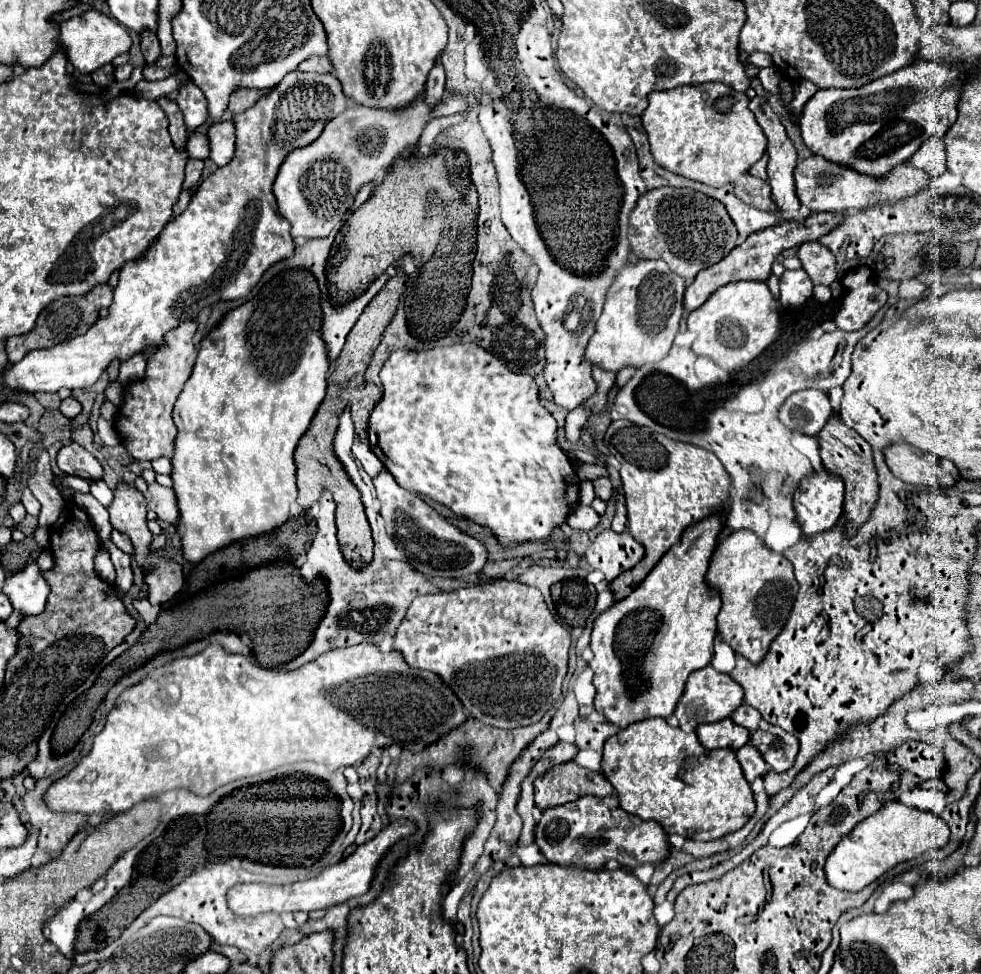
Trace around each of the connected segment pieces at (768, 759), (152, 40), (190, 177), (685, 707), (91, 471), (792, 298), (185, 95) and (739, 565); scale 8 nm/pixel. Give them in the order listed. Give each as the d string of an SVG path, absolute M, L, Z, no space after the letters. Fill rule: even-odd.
M768 726L768 730L756 730L750 734L750 744L762 754L764 762L774 772L784 772L794 764L798 752L796 736L784 732L780 726Z
M142 32L140 34L140 46L142 46L142 54L144 54L148 64L154 64L156 58L162 54L158 36L154 32Z
M188 158L186 162L186 168L184 168L184 182L182 182L182 192L188 192L194 184L198 184L200 180L200 174L202 174L202 160L192 160Z
M706 666L690 674L684 694L674 710L674 716L680 720L680 726L690 724L692 728L698 728L700 724L710 724L728 718L742 704L742 698L744 698L742 688L728 674L716 672L712 666Z
M70 442L60 448L58 468L63 474L78 476L89 481L102 478L100 462L76 442Z
M786 270L780 278L780 304L786 308L802 306L812 296L812 282L804 270Z
M182 82L178 88L178 108L184 116L184 124L190 132L194 132L202 120L206 118L206 98L202 94L202 90L192 84L192 82Z
M734 530L718 544L708 570L708 582L722 594L718 634L734 652L758 664L768 652L770 642L786 624L798 594L798 582L790 560L764 546L752 530ZM762 592L766 592L766 596L762 596Z

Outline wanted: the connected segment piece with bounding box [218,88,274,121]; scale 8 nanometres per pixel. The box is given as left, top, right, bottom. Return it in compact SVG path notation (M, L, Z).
M242 88L238 92L234 92L230 98L228 112L218 121L230 120L233 115L242 113L252 107L260 98L268 95L274 88L257 90Z

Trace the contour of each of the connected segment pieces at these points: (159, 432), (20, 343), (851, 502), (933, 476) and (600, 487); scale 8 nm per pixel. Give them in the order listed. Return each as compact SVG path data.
M196 320L182 322L178 328L164 336L164 344L156 348L156 352L146 362L146 372L142 378L136 378L124 386L124 398L118 408L114 426L116 432L126 446L128 454L138 462L152 462L156 458L172 458L176 444L176 424L172 420L172 410L182 392L186 380L190 378L192 366L188 358L194 354L194 338Z
M98 284L96 288L92 288L92 292L88 292L84 296L62 296L58 302L48 304L40 312L36 326L28 334L24 334L24 336L12 336L12 338L6 340L6 356L8 356L8 362L10 364L16 364L30 350L50 348L50 346L62 344L64 340L70 340L70 338L76 338L76 336L88 332L88 328L98 320L100 310L102 308L108 308L112 304L112 294L114 294L114 290L112 290L110 284Z
M834 414L828 420L826 428L818 434L818 442L820 442L820 458L824 468L838 474L846 484L846 494L844 494L846 526L848 526L848 532L854 534L856 528L862 522L866 522L878 498L878 480L876 480L876 468L872 462L872 448L854 428L848 428L838 414Z
M892 444L884 450L884 456L890 472L908 484L946 488L960 478L950 460L936 458L928 452L922 454L910 444Z
M598 478L594 482L594 492L596 492L598 498L610 500L612 498L612 484L610 484L610 480L608 478Z

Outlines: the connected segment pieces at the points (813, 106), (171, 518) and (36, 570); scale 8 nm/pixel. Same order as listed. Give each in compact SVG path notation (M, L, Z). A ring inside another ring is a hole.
M912 62L898 72L892 72L860 88L818 90L804 104L802 116L798 120L804 144L812 154L824 156L824 160L832 160L832 164L844 164L844 168L856 168L856 172L864 176L876 176L876 180L884 180L884 176L888 176L888 172L892 172L896 164L904 164L906 160L910 160L910 156L924 144L924 140L930 140L932 136L944 136L946 130L954 124L960 80L962 70L956 66L950 68L940 62Z
M150 484L148 486L148 508L152 512L156 512L162 522L168 522L172 526L180 520L178 502L176 502L176 494L172 488L164 488L160 484Z
M32 562L20 572L10 574L2 592L10 598L14 610L20 610L26 616L32 616L44 610L50 588L48 588L48 582L44 580L40 566Z

